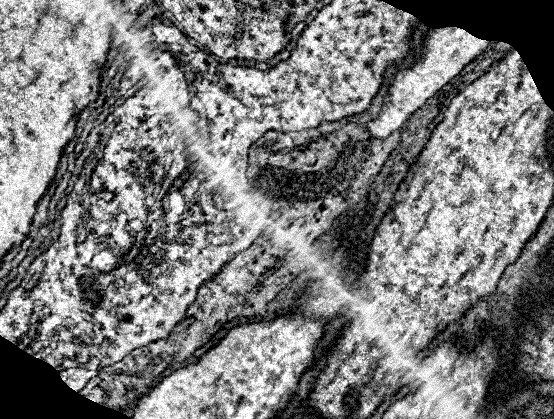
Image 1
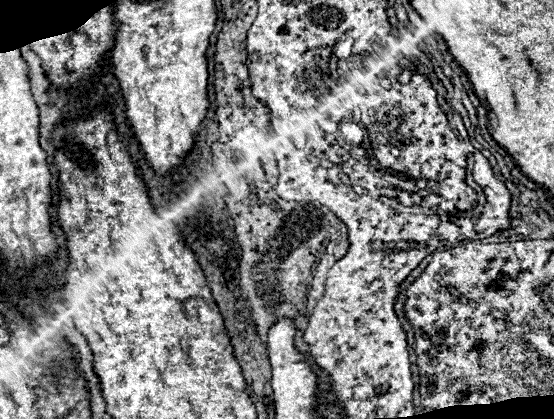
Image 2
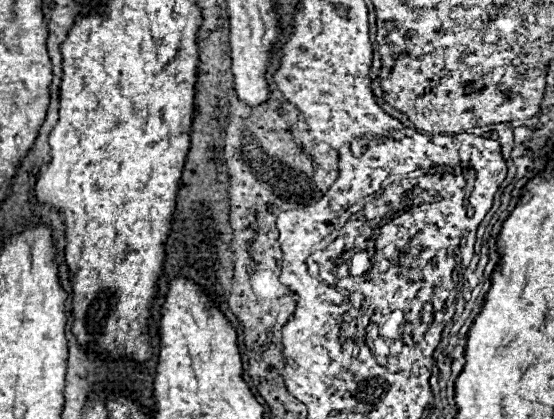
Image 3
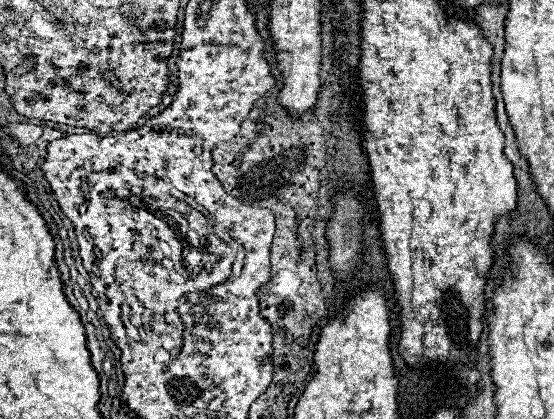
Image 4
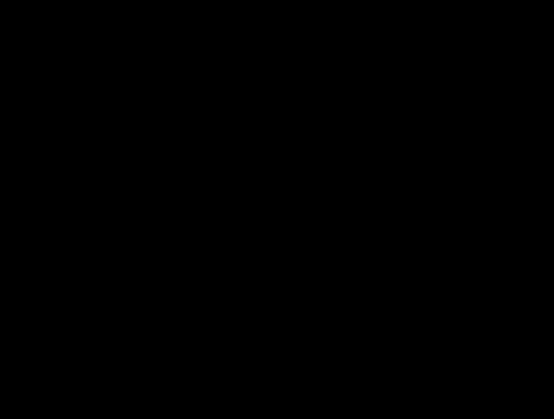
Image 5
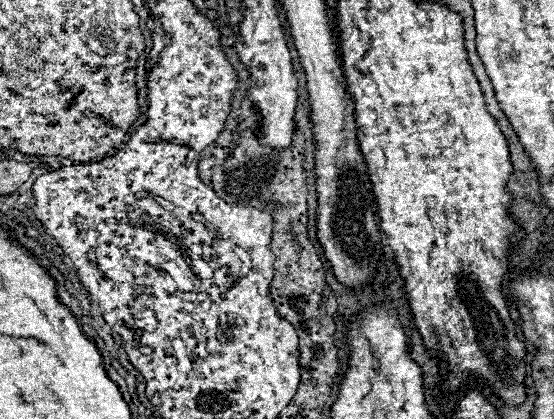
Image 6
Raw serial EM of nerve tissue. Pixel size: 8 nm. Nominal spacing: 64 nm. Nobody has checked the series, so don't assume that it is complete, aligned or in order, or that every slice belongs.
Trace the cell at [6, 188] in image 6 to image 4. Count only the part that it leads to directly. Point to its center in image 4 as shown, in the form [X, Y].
[26, 135]

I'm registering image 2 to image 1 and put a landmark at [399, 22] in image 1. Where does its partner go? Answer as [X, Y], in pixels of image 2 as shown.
[351, 417]

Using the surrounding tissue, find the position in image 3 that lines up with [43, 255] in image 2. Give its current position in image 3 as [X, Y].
[43, 219]

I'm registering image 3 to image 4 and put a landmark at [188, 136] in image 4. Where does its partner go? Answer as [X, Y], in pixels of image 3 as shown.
[365, 136]

